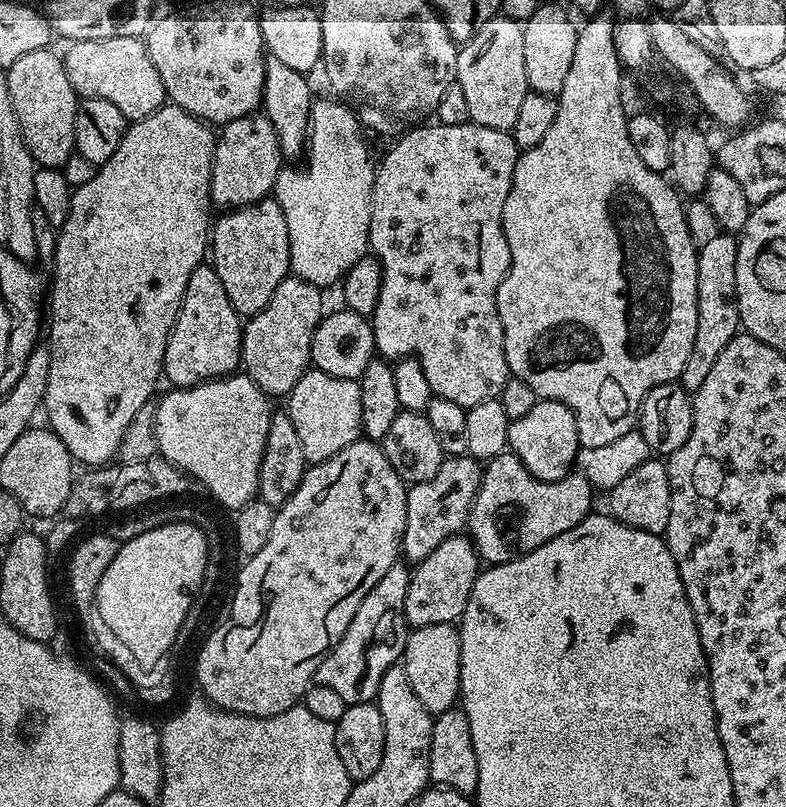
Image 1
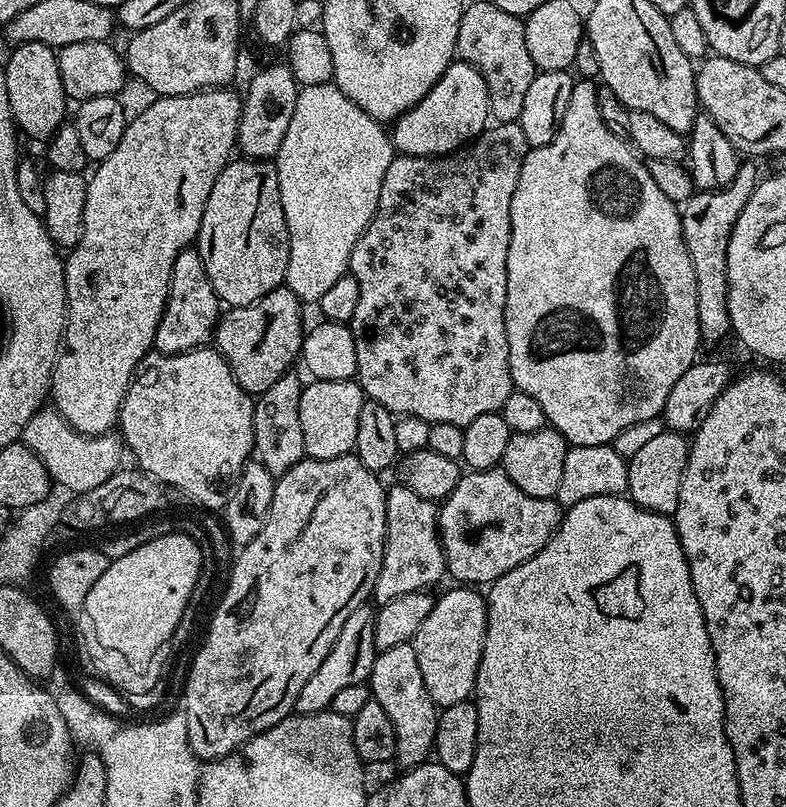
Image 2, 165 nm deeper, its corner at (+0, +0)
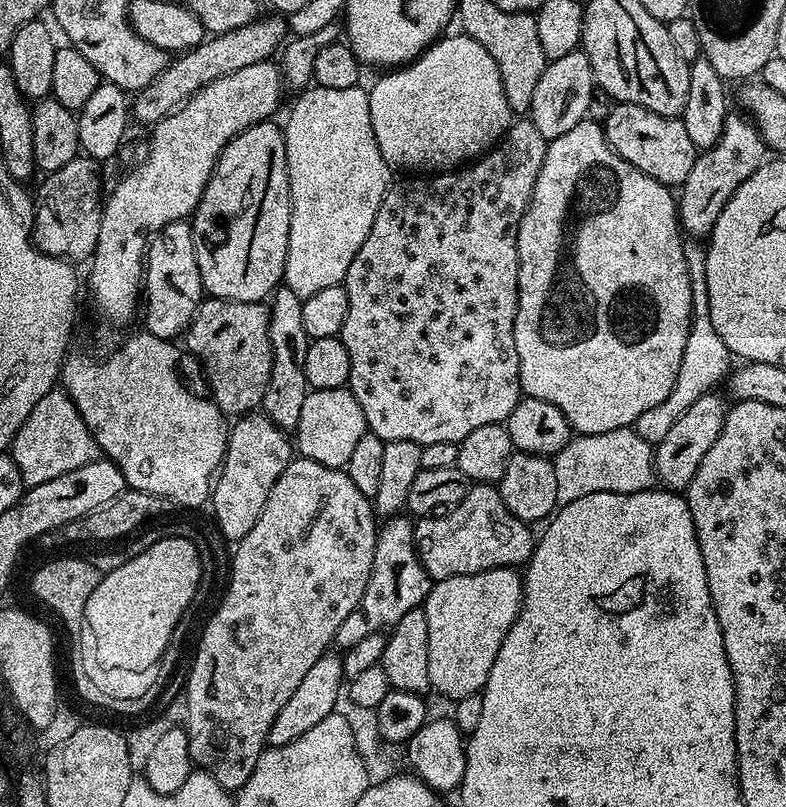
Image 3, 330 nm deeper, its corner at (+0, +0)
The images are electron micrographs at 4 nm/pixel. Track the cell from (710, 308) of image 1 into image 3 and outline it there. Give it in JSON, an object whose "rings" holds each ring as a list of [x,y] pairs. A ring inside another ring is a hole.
{"rings":[[[729,115],[724,121],[724,129],[714,142],[712,148],[705,148],[699,153],[690,166],[690,174],[686,174],[684,183],[678,188],[678,215],[680,227],[689,237],[707,238],[714,222],[718,222],[718,214],[722,214],[722,206],[730,202],[730,198],[754,174],[754,170],[766,163],[766,145],[760,137],[760,131],[747,115]]]}

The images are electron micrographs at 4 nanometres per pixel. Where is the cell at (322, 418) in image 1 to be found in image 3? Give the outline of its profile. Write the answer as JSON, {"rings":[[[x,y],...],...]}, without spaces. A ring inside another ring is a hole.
{"rings":[[[314,388],[309,391],[306,402],[302,402],[302,414],[294,433],[294,448],[303,459],[344,470],[350,462],[350,454],[354,454],[354,446],[358,446],[367,431],[362,406],[358,406],[351,388]]]}

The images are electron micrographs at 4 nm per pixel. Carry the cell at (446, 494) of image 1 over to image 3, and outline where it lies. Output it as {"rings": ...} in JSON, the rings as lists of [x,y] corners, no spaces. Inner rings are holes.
{"rings":[[[397,514],[385,524],[388,525],[379,529],[376,538],[374,562],[370,578],[366,582],[366,590],[360,599],[360,607],[354,609],[350,618],[342,622],[342,626],[338,626],[334,641],[337,649],[346,650],[355,646],[371,632],[391,629],[398,618],[402,618],[402,614],[410,614],[410,610],[421,607],[432,588],[433,581],[428,579],[420,554],[416,551],[416,539],[412,533],[413,521],[407,515]]]}

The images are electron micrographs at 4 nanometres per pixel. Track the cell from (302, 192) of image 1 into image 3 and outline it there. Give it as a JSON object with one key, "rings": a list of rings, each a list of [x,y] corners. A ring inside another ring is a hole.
{"rings":[[[309,86],[299,93],[288,112],[288,121],[283,121],[286,142],[286,166],[288,185],[292,199],[290,218],[290,238],[284,267],[283,283],[298,298],[304,301],[326,286],[343,284],[354,254],[362,250],[370,226],[374,226],[374,214],[382,206],[382,198],[394,180],[393,169],[388,167],[382,150],[374,138],[374,126],[370,126],[370,102],[363,87],[346,90],[330,90],[319,86]]]}

